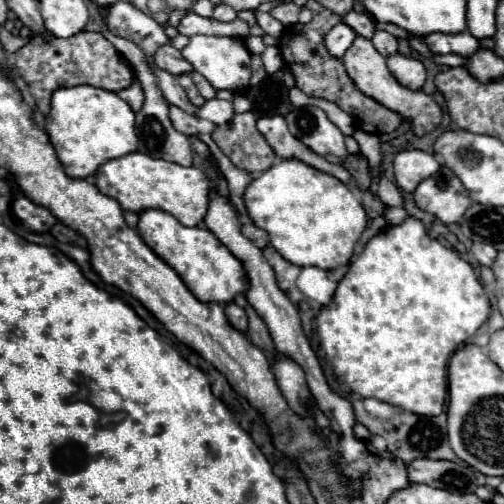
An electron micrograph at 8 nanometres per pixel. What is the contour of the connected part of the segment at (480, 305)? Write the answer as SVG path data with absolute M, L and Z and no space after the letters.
M407 218L403 224L399 226L391 226L383 232L379 232L377 236L373 236L365 250L351 262L349 266L349 272L345 274L345 278L339 282L335 294L333 294L333 300L327 304L327 306L321 306L319 302L311 300L309 298L309 304L313 304L317 308L317 334L319 334L320 349L322 351L324 366L323 370L333 370L333 374L338 381L340 390L353 390L357 392L359 396L363 398L377 398L381 402L387 402L387 404L393 404L401 410L409 410L413 414L419 414L419 416L437 416L443 412L443 406L445 406L445 396L447 396L447 362L451 358L451 354L461 346L465 344L465 340L475 334L479 330L479 326L489 318L491 314L491 304L489 304L489 298L487 294L483 292L483 286L479 284L473 268L463 260L459 258L457 252L453 252L451 248L445 248L441 242L437 242L435 238L431 238L425 230L425 226L417 220L417 218Z

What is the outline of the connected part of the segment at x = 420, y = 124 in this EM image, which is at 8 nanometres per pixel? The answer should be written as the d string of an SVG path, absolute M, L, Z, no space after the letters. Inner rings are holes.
M357 36L355 42L351 44L351 48L345 52L343 64L345 64L345 70L347 70L349 78L355 82L355 86L363 94L367 94L369 98L375 98L385 108L397 112L403 120L411 120L411 130L413 130L415 136L425 136L427 132L435 130L441 124L443 112L441 112L439 104L429 94L425 94L423 90L409 90L409 88L401 86L395 80L395 76L389 72L389 68L385 64L385 56L381 56L375 50L375 46L371 44L371 40L367 40L363 36Z

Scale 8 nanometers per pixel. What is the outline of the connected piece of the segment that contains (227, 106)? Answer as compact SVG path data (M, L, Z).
M213 98L213 100L207 100L199 110L197 110L197 116L199 118L205 118L205 120L211 120L213 124L223 124L223 122L229 122L233 118L233 104L227 102L227 100L219 100L219 98Z

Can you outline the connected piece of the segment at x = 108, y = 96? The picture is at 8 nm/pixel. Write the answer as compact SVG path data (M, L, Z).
M73 86L57 90L51 98L51 112L45 130L55 146L57 158L71 178L87 178L107 160L137 150L135 112L115 92L95 86Z

